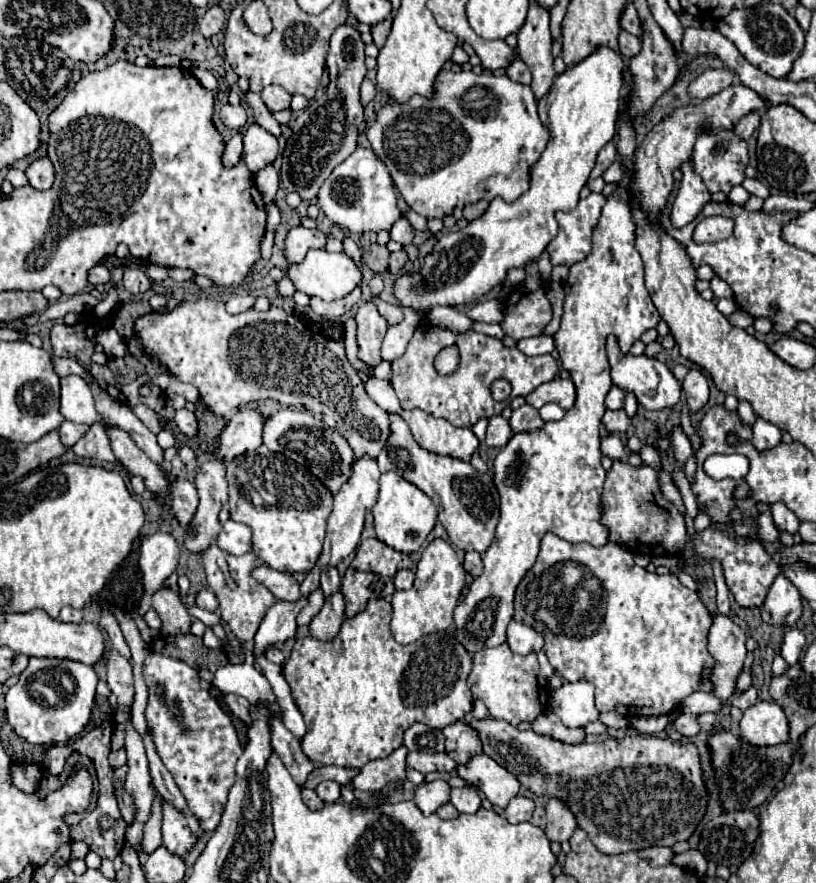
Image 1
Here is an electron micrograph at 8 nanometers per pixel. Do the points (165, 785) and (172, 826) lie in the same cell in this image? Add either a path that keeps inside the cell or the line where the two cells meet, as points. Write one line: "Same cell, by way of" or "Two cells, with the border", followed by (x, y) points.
Two cells, with the border (164, 800), (171, 807), (177, 809), (179, 813), (183, 814), (191, 831), (198, 836)

